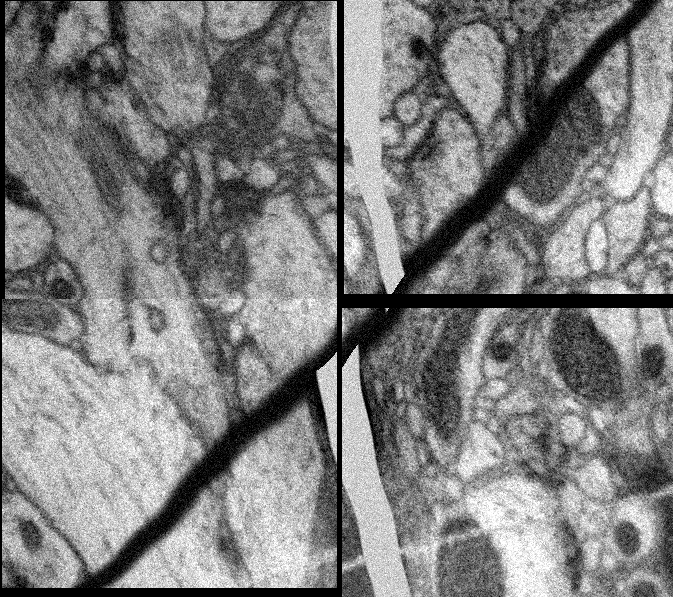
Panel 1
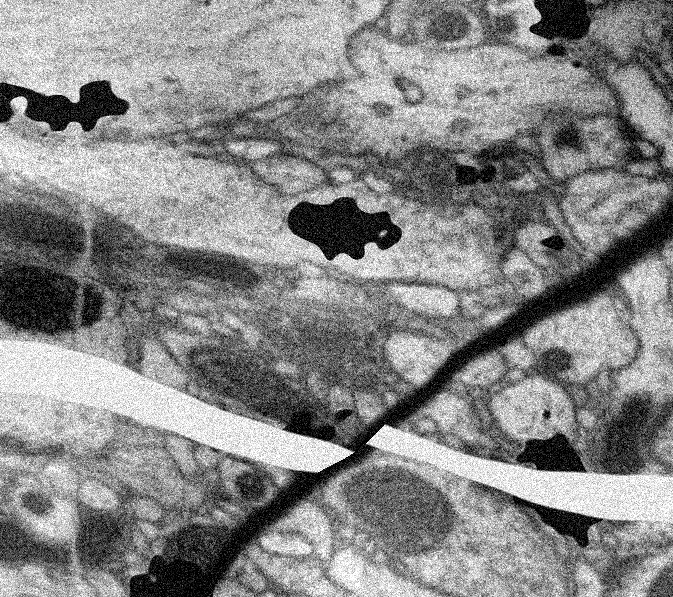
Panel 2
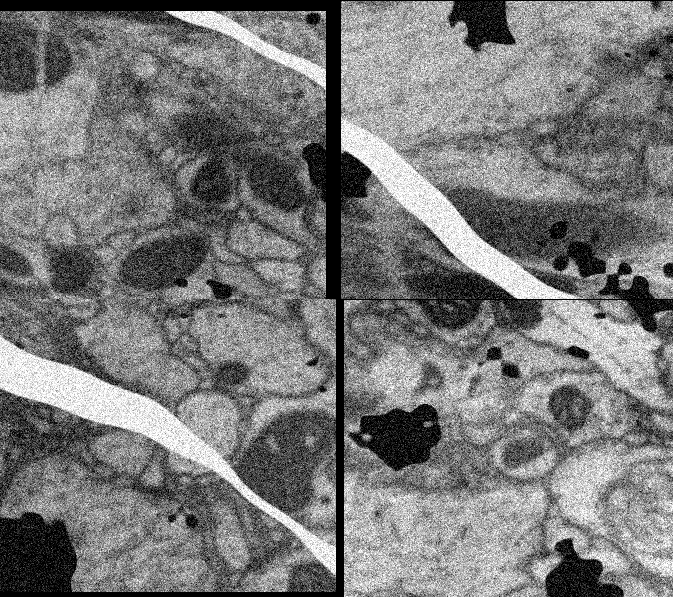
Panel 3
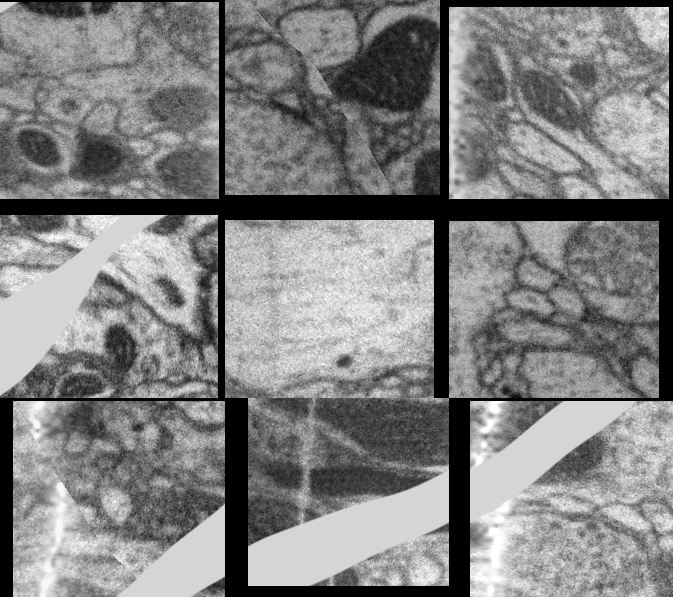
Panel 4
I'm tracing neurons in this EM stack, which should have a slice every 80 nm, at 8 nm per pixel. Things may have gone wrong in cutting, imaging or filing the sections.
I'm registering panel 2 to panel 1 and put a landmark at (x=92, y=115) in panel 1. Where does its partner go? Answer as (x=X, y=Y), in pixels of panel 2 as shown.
(x=599, y=122)

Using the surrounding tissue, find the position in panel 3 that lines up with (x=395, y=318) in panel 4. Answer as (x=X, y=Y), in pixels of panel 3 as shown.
(x=520, y=65)

